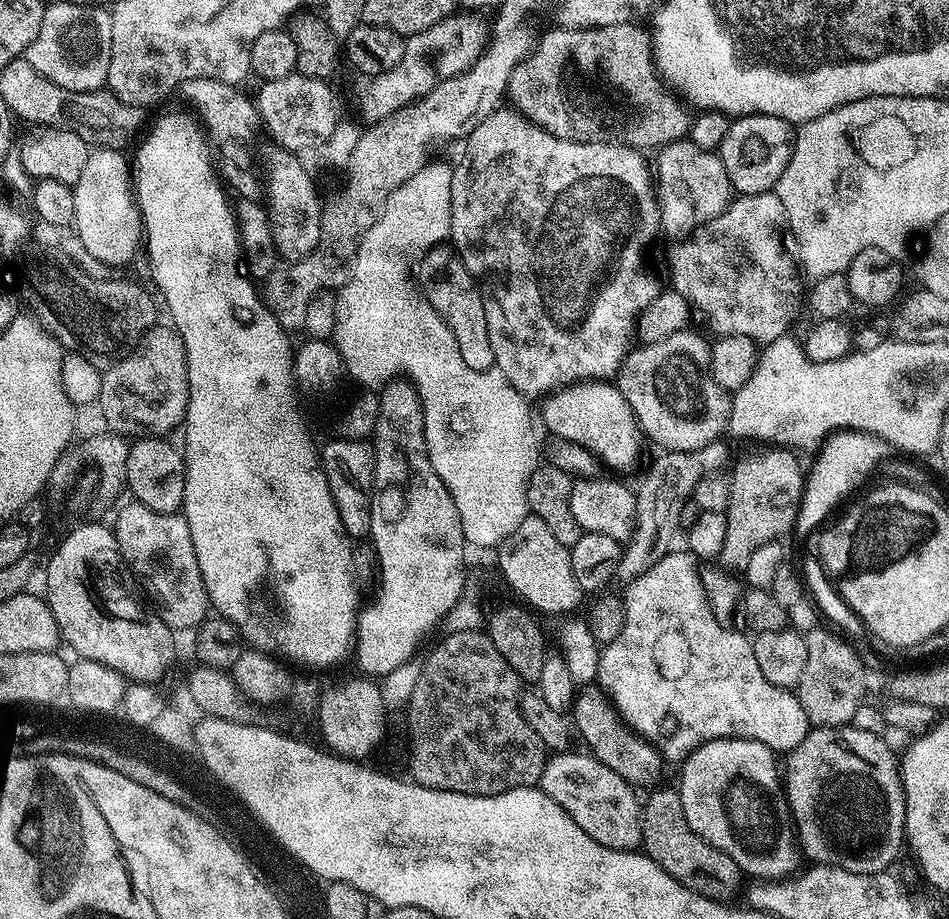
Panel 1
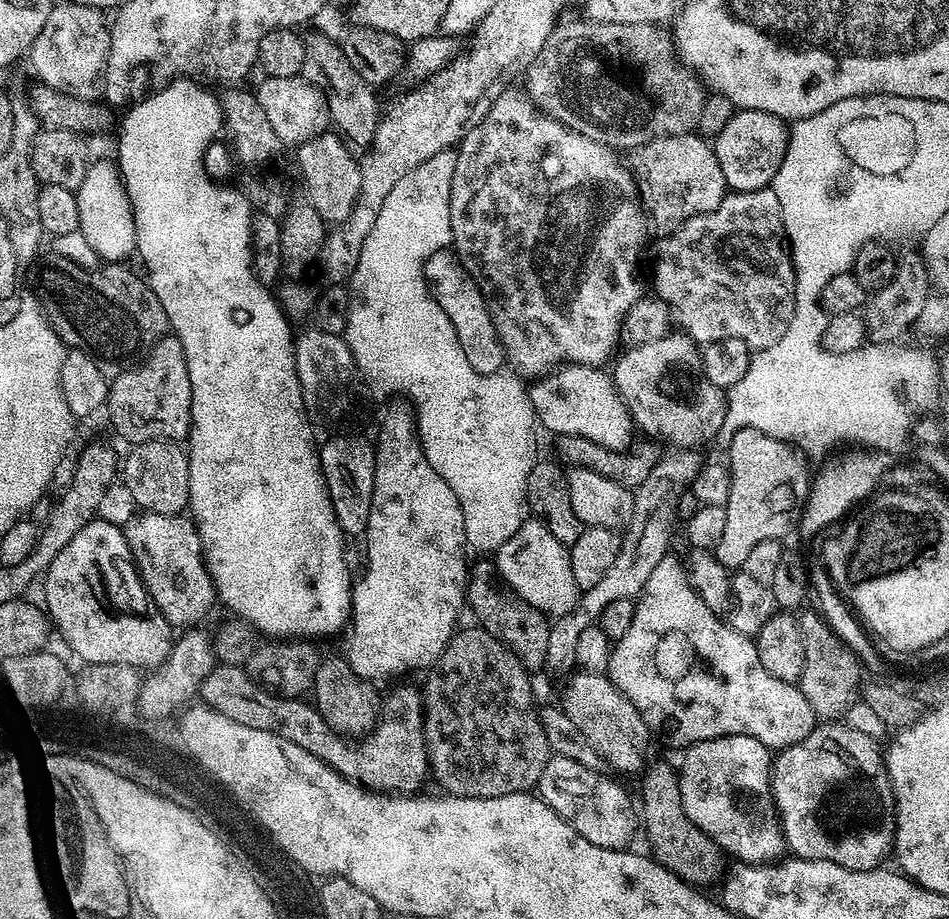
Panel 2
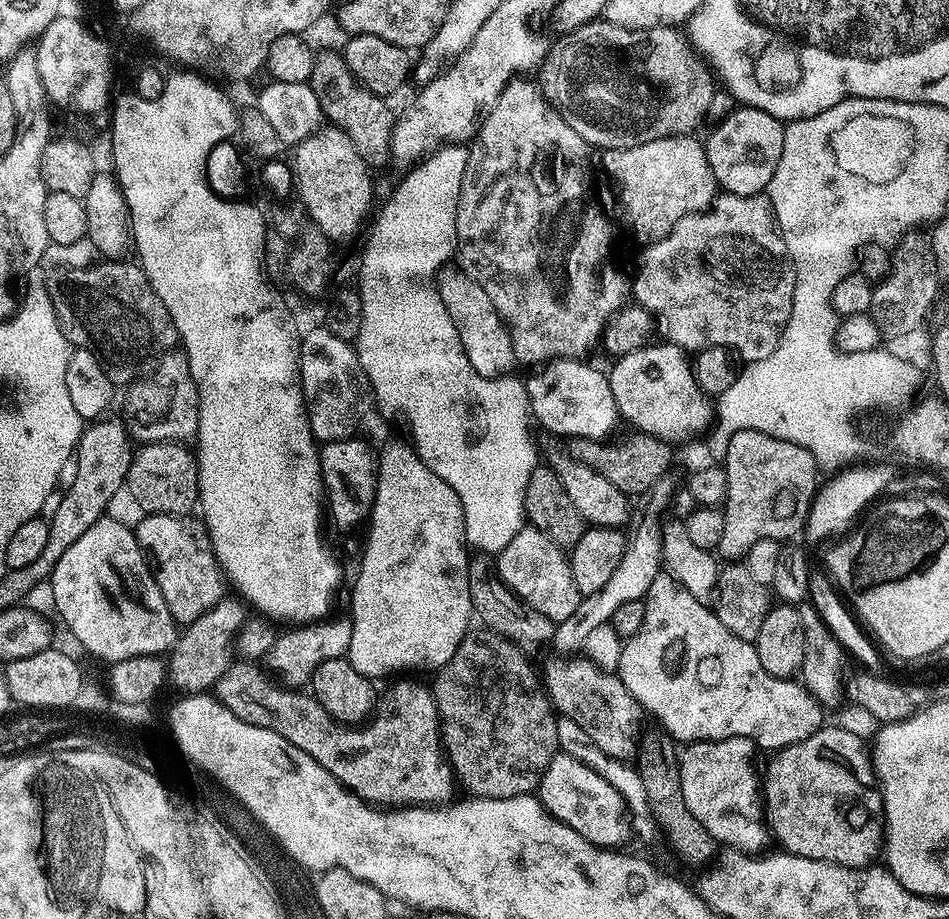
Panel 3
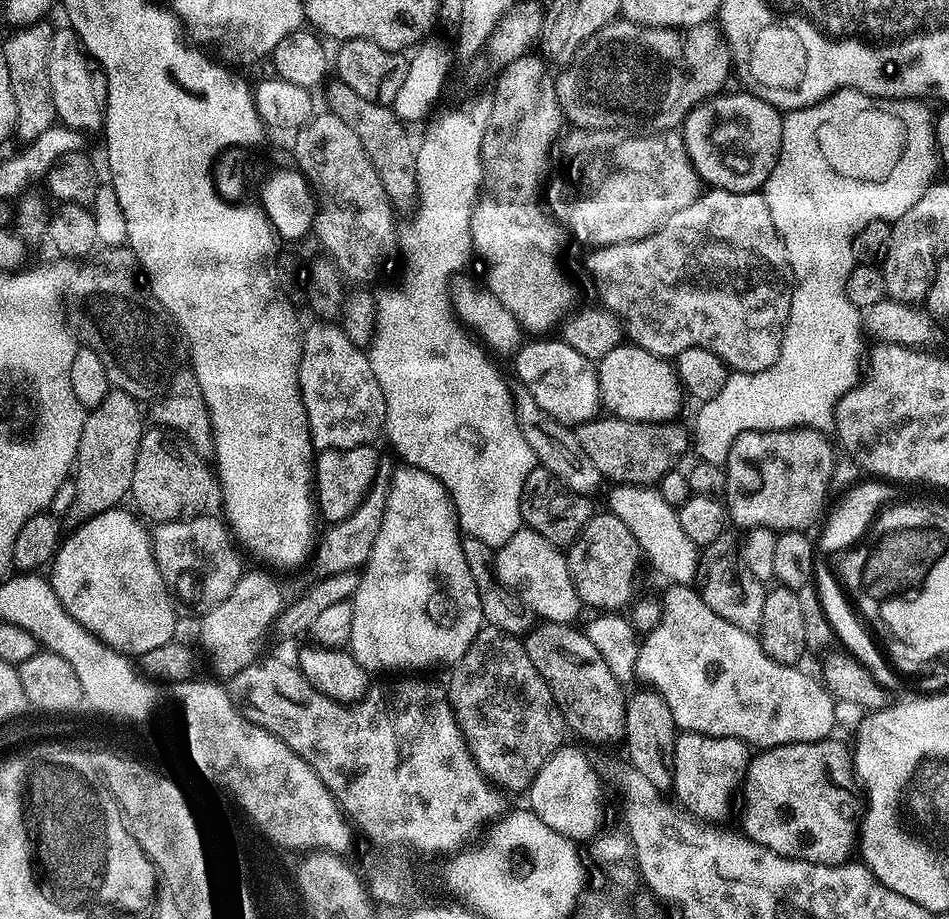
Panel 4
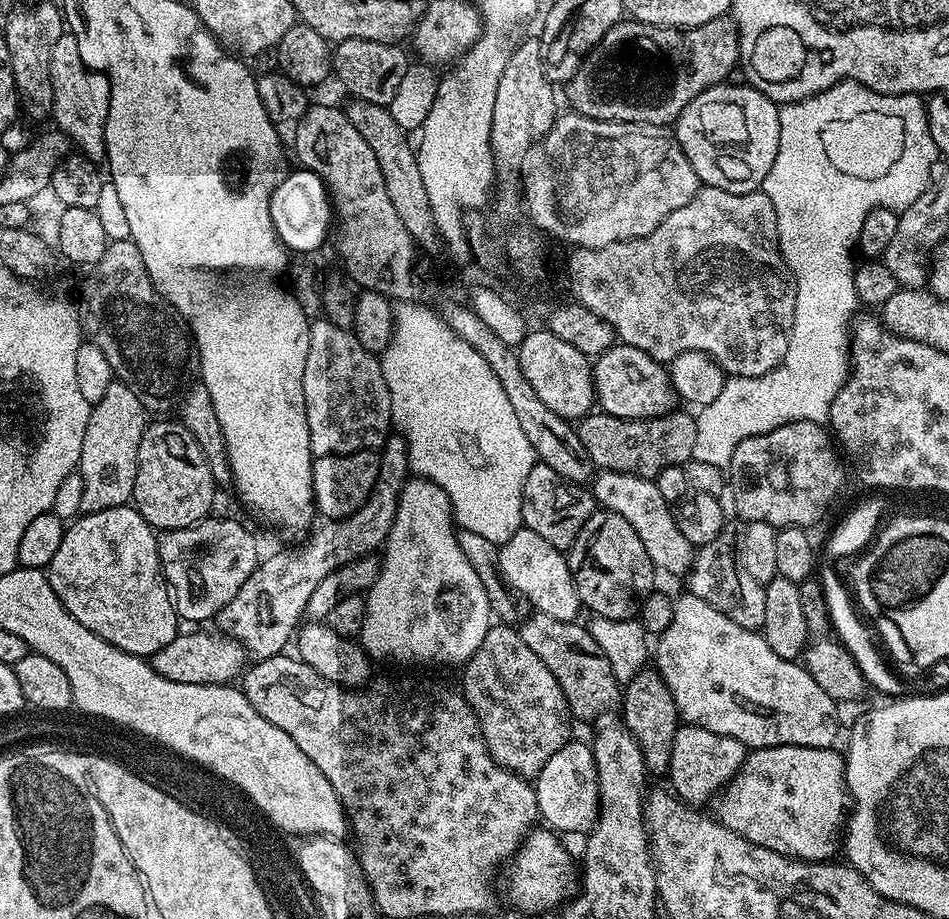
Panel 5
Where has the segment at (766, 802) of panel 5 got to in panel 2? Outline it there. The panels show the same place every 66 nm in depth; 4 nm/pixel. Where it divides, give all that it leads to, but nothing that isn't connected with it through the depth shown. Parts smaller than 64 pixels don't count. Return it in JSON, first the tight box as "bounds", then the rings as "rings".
{"bounds":[772,722,896,870],"rings":[[[820,722],[817,723],[816,727],[812,729],[812,733],[809,734],[806,739],[802,742],[798,742],[794,746],[790,746],[789,748],[781,748],[779,749],[778,755],[775,757],[773,766],[772,766],[772,796],[776,799],[776,810],[778,813],[779,823],[782,825],[782,840],[788,843],[788,848],[793,857],[802,859],[802,860],[829,860],[830,862],[834,862],[838,866],[846,866],[846,870],[870,870],[871,868],[879,868],[881,865],[885,863],[884,860],[887,856],[890,856],[890,853],[893,851],[895,842],[896,842],[896,794],[892,788],[892,779],[888,776],[888,765],[886,763],[885,753],[880,752],[880,748],[875,744],[874,741],[871,740],[870,737],[867,736],[866,733],[863,732],[860,728],[851,728],[850,725],[844,724],[848,722]]]}

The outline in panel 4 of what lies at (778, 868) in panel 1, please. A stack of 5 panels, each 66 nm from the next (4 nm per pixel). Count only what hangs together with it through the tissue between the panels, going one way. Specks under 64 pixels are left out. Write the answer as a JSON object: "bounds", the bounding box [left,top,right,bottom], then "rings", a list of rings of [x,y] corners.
{"bounds":[670,732,749,822],"rings":[[[680,732],[676,737],[676,745],[670,749],[672,786],[675,799],[701,822],[724,822],[728,816],[728,811],[732,808],[732,795],[735,792],[737,795],[741,791],[744,775],[748,772],[749,759],[749,745],[742,743],[738,738],[703,736],[697,732]]]}

